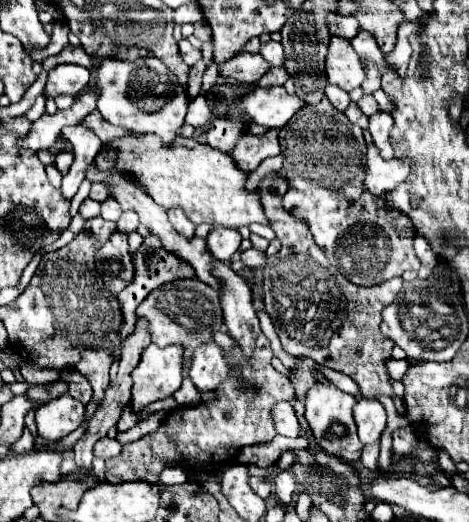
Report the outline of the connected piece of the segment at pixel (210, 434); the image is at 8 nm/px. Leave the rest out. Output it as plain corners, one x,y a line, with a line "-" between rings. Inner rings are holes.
264,334
257,338
254,360
246,360
242,352
232,352
232,360
242,366
242,370
246,372
246,378
256,380
258,394
250,394
242,390
240,384
236,384
234,378
228,376
228,380
218,386
216,390
218,398
214,402
196,404
196,406
180,406
164,416
156,432
146,434
140,440
122,446
122,452
118,456
106,460
106,480
110,484
122,484
122,482
132,482
132,480
158,484
158,476
166,468
166,464
196,468
192,472
222,474
224,470
220,468
226,468
228,464
232,464
240,448
272,440
276,436
276,428
272,420
272,406
276,402
294,398
292,382
288,380
288,376
274,370
272,358
270,341
-
248,372
256,372
256,374
248,374
-
232,402
237,402
237,411
232,408
236,406

